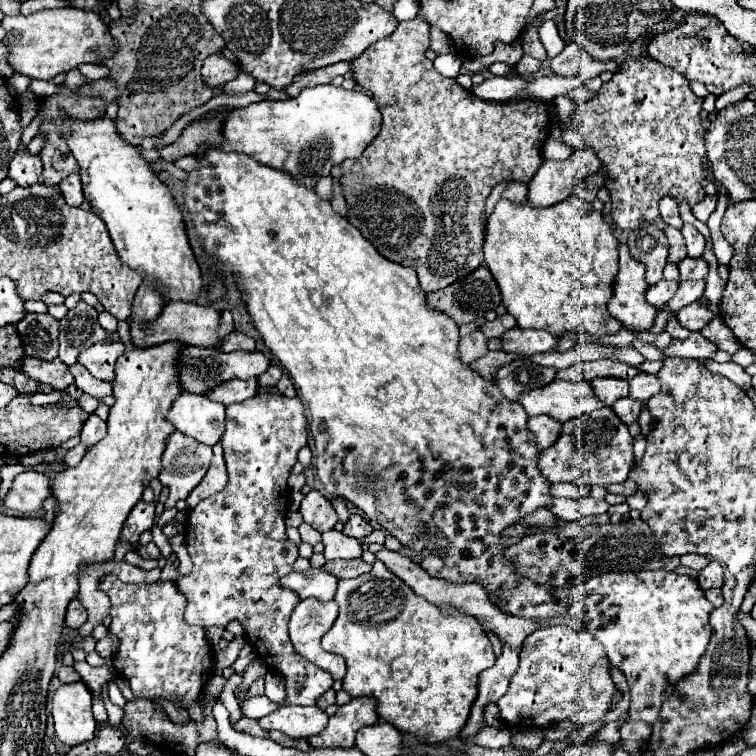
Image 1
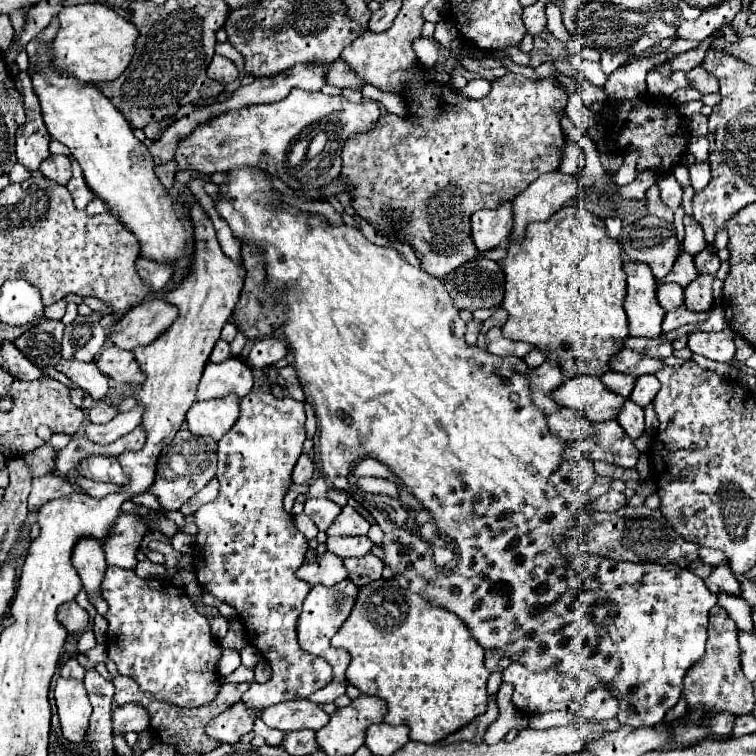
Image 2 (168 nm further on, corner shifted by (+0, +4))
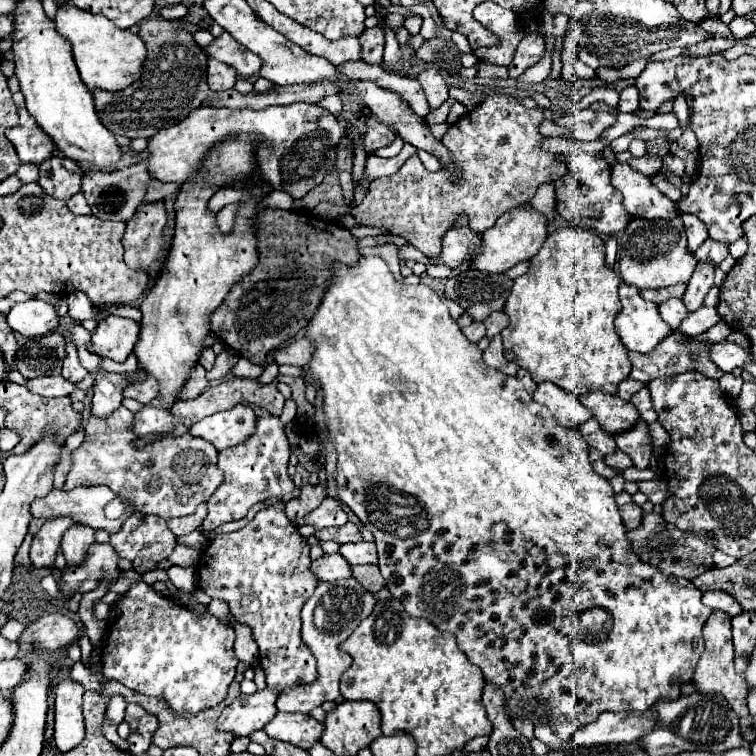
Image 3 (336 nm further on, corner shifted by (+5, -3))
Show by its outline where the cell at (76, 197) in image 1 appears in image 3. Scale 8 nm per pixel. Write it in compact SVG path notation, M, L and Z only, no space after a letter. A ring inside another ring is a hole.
M82 191L76 193L76 195L72 195L72 199L68 199L66 205L68 205L68 209L70 209L72 213L76 213L76 215L88 215L88 213L90 213L90 207L88 207L86 197L84 197Z

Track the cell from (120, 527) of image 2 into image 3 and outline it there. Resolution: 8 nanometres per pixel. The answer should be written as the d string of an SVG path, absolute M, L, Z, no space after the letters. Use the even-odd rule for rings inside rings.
M92 543L88 557L80 567L66 567L62 577L62 593L72 597L74 593L94 591L102 581L116 581L120 577L118 553L110 543Z

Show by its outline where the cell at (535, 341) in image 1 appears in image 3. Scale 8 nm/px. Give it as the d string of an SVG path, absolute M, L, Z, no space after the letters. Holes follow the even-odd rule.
M500 335L490 339L488 349L484 351L484 363L488 367L494 367L494 369L498 369L502 373L508 373L508 375L516 375L516 371L518 371L516 363L510 363L510 361L504 359L504 355L502 355L502 337Z

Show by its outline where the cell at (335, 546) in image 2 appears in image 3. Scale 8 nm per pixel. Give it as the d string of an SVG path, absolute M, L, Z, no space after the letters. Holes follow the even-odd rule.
M350 543L350 545L340 545L338 551L350 565L364 565L364 563L376 563L376 545L374 543Z

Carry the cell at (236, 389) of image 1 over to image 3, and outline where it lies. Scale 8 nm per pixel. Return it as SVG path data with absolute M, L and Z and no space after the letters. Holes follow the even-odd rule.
M196 365L196 369L190 373L184 389L180 391L180 399L196 399L206 389L210 389L210 381L206 379L206 369L202 365Z

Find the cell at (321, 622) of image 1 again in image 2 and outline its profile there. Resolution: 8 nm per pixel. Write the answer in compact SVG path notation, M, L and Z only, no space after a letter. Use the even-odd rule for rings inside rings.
M347 578L335 586L313 586L311 592L307 594L305 598L305 604L303 604L303 612L299 616L299 622L297 622L297 632L299 632L299 644L303 650L315 654L315 656L321 656L325 658L331 666L333 666L333 680L323 686L320 690L311 694L307 699L318 705L332 703L334 700L345 694L347 690L347 680L345 680L345 670L351 662L351 656L347 650L341 650L341 648L333 648L331 646L331 638L335 636L335 632L341 628L341 624L349 618L353 606L355 606L355 600L357 600L357 594L359 594L359 588Z

